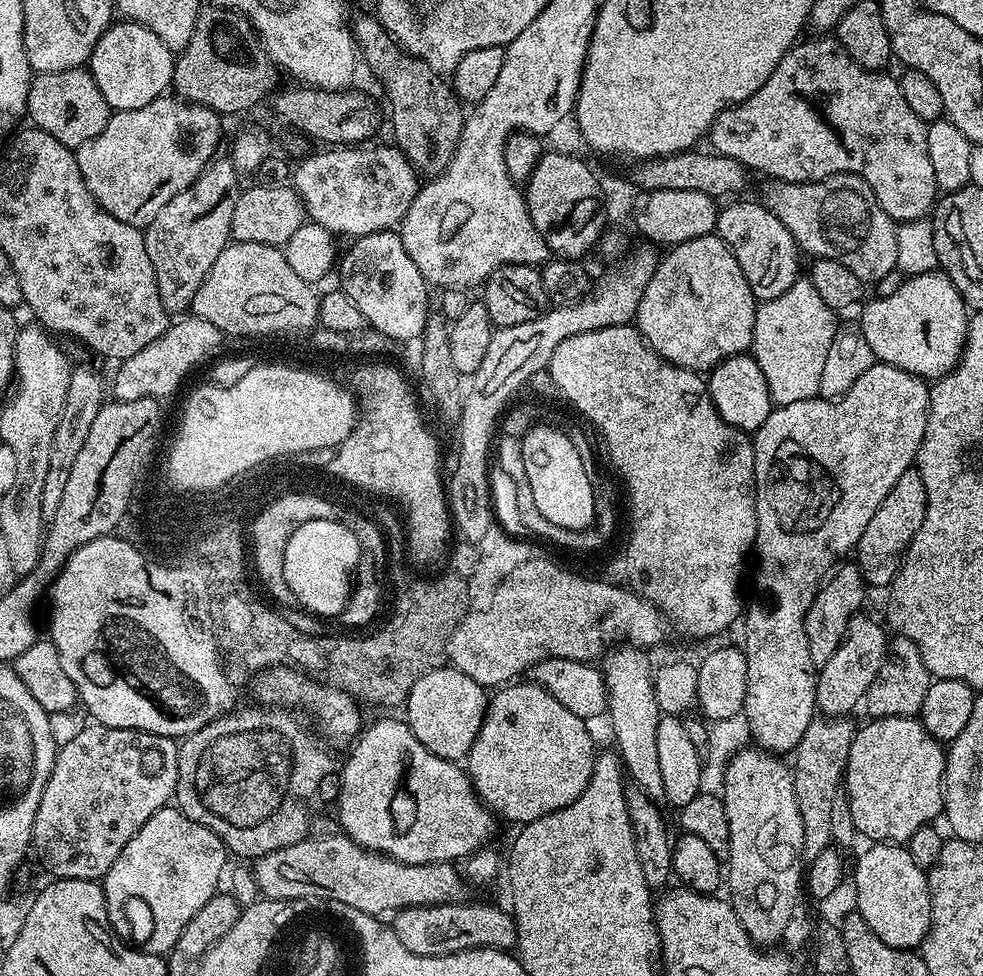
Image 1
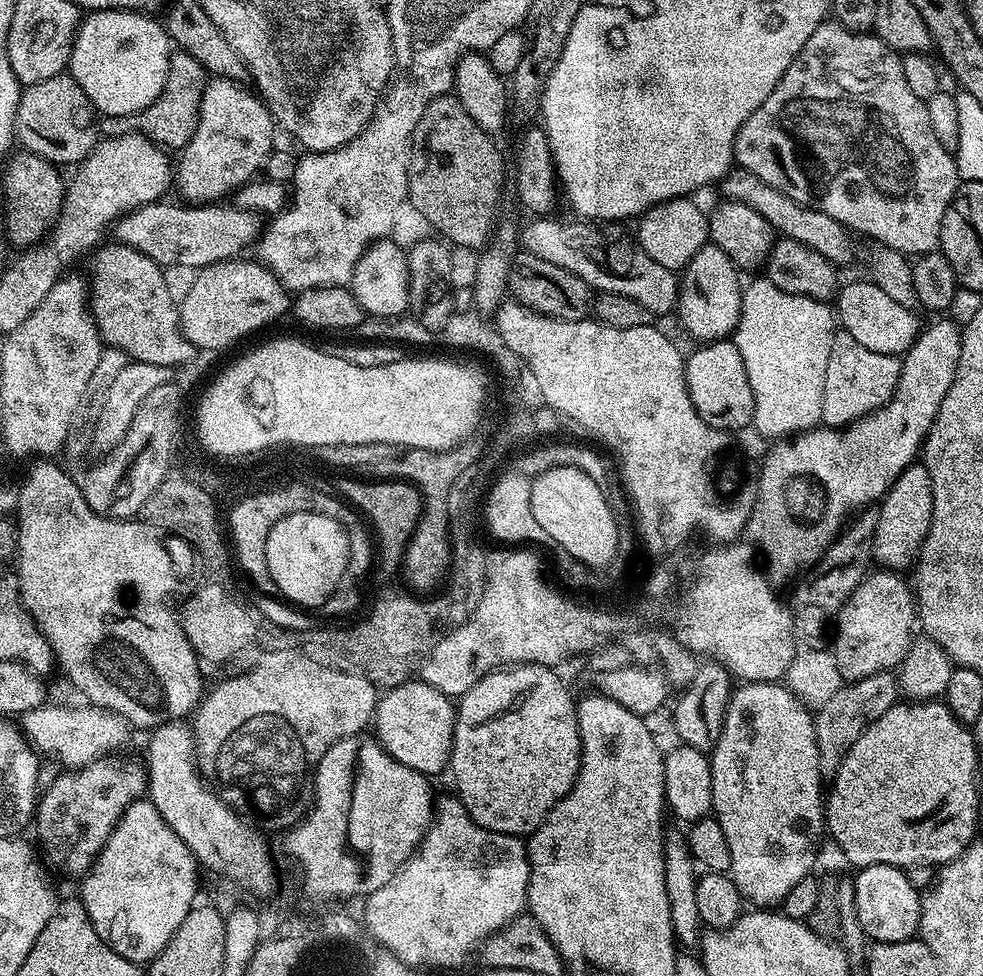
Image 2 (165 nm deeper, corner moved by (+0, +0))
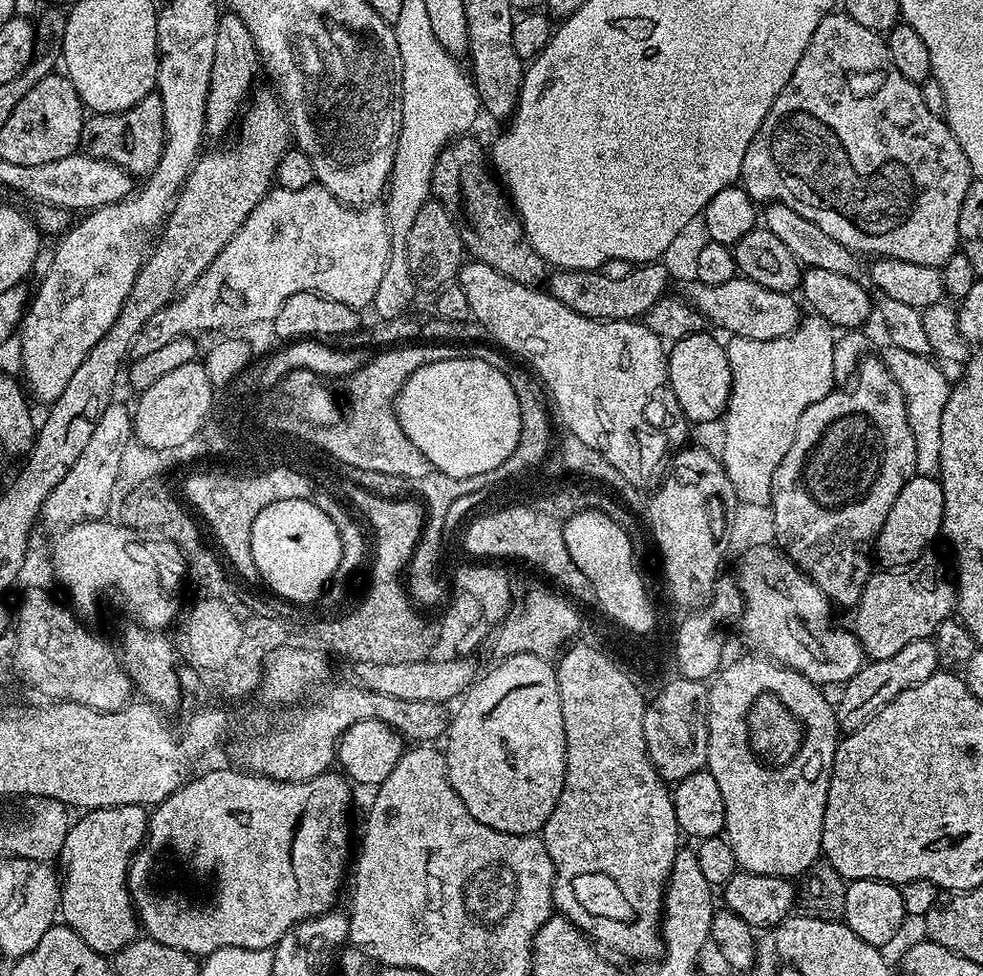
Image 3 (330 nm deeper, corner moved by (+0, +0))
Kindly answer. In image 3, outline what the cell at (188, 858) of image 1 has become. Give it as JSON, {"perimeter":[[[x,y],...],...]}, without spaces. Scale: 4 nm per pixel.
{"perimeter":[[[143,804],[93,808],[85,811],[81,815],[84,817],[71,825],[60,852],[59,859],[68,865],[64,868],[64,874],[62,870],[59,915],[63,923],[72,928],[78,934],[78,938],[86,942],[86,946],[90,946],[90,950],[101,952],[106,957],[121,952],[138,936],[138,917],[135,908],[132,907],[132,898],[128,895],[128,867],[132,865],[132,857],[145,843],[149,815],[149,809]]]}

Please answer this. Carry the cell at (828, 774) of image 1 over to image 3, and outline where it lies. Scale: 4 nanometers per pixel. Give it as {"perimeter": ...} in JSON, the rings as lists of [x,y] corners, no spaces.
{"perimeter":[[[931,639],[915,640],[910,642],[910,646],[902,646],[902,650],[898,650],[898,654],[891,658],[865,663],[864,667],[858,669],[847,684],[843,685],[841,692],[844,693],[841,694],[840,701],[835,701],[839,731],[847,734],[858,730],[870,718],[874,718],[874,714],[878,714],[878,710],[882,710],[886,702],[898,698],[902,690],[910,690],[910,686],[926,682],[926,678],[930,678],[939,668],[940,659],[936,653],[935,643]]]}

